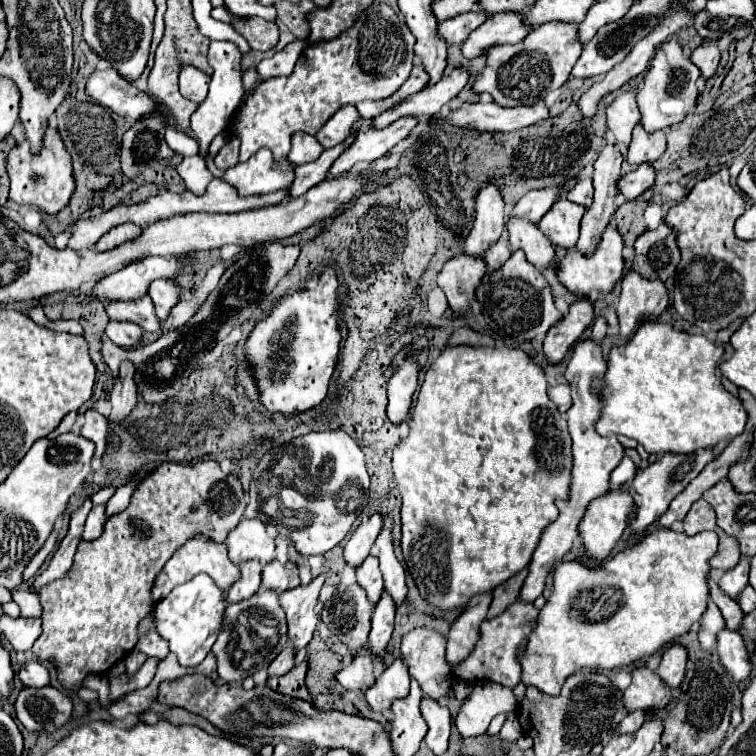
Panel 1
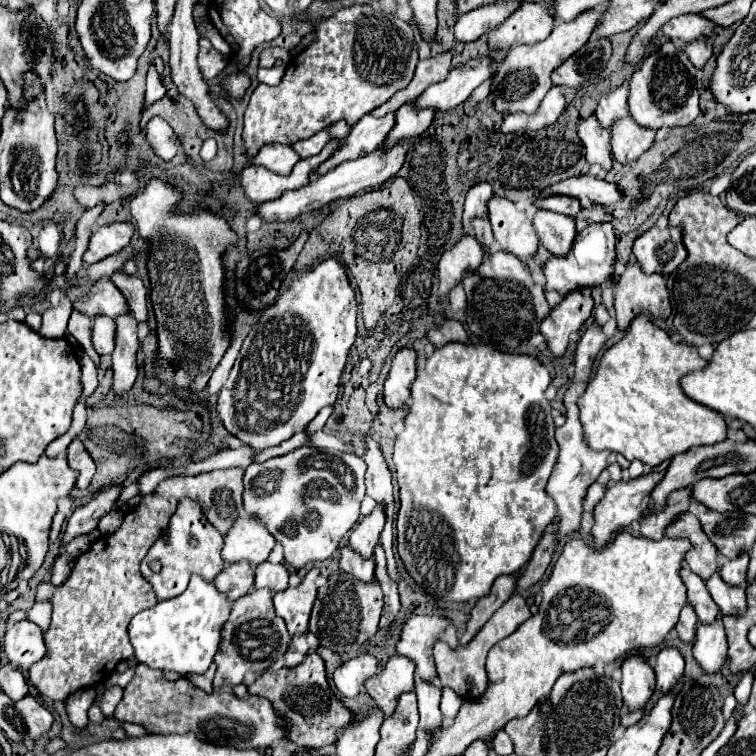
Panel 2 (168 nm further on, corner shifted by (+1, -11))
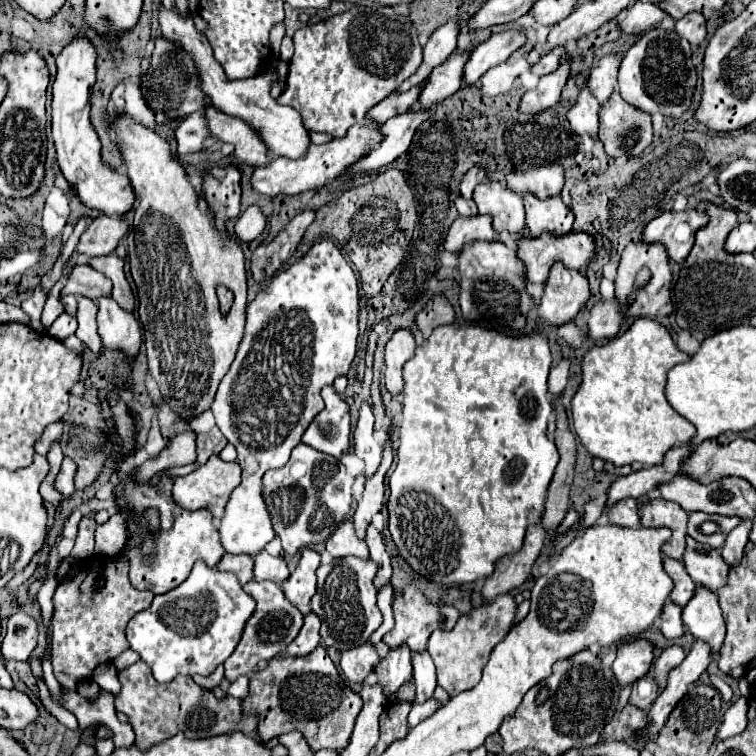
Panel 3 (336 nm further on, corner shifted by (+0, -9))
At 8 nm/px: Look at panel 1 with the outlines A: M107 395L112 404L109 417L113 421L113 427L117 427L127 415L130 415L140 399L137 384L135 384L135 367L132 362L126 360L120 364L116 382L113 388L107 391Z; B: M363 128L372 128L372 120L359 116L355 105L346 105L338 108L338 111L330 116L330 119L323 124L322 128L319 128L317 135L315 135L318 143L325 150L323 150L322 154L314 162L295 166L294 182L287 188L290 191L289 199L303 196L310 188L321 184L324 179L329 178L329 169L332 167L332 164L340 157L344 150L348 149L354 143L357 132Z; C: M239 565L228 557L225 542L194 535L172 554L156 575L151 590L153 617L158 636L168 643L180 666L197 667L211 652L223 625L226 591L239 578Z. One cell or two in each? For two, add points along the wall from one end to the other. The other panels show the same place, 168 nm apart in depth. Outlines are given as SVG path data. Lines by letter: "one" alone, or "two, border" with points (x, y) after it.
A: one
B: two, border (361, 117), (351, 126), (349, 134), (343, 141), (325, 149)
C: two, border (224, 592), (205, 573), (200, 572), (188, 581), (173, 587), (153, 605)

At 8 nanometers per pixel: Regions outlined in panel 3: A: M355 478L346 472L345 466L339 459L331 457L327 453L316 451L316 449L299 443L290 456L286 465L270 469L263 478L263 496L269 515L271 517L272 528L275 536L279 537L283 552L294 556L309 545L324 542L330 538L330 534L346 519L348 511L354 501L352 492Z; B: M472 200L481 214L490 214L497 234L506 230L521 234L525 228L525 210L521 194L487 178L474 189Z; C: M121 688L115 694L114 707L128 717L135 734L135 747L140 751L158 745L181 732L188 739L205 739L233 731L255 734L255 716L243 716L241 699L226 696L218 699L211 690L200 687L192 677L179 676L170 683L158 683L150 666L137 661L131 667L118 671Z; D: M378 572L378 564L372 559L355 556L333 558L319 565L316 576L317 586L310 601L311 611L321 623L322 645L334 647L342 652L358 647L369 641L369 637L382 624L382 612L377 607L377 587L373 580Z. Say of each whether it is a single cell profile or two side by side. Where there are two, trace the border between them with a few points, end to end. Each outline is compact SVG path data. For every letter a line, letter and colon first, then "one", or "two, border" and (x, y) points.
A: one
B: one
C: one
D: one

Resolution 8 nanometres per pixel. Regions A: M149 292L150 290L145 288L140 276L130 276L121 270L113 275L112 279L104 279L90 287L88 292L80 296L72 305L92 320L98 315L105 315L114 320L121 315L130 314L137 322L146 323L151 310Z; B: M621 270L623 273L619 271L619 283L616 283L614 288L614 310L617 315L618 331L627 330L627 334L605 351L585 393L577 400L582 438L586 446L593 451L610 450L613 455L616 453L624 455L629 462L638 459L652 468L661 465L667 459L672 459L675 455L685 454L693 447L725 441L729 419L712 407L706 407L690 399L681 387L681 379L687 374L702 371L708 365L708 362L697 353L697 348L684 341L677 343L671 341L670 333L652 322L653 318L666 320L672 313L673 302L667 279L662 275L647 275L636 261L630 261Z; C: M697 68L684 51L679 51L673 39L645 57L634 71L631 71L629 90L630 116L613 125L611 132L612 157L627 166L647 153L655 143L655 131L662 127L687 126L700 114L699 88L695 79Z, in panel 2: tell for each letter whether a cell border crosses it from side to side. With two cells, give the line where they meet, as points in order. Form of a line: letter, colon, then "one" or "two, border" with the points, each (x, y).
A: two, border (111, 279), (124, 295), (130, 313)
B: two, border (651, 319), (644, 313), (640, 314), (628, 325), (627, 330)
C: two, border (629, 116), (641, 126), (651, 128), (654, 131)

